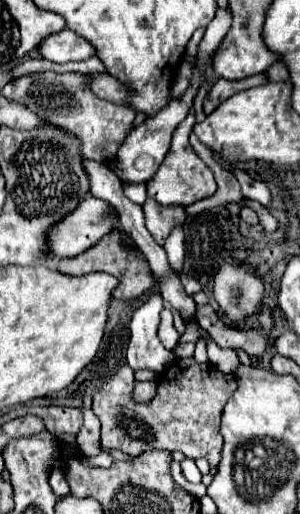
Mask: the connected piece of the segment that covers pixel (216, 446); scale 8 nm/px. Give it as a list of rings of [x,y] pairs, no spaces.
[[[179,359],[161,375],[157,397],[147,405],[131,403],[131,379],[131,367],[123,365],[115,377],[93,395],[93,411],[101,421],[103,447],[119,449],[131,457],[153,449],[181,451],[193,461],[205,457],[211,467],[217,467],[223,445],[219,433],[221,411],[237,389],[235,379],[219,373],[213,365],[201,365],[195,359]]]

